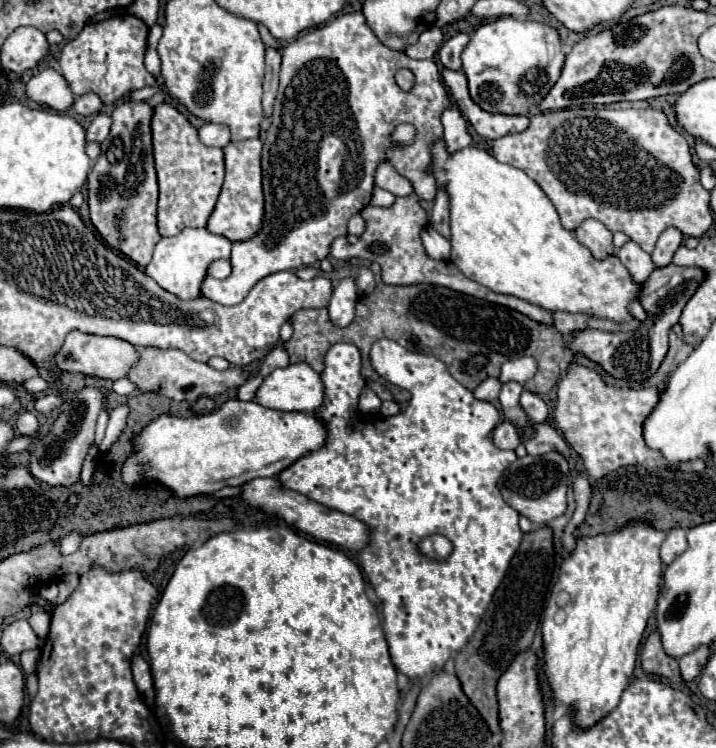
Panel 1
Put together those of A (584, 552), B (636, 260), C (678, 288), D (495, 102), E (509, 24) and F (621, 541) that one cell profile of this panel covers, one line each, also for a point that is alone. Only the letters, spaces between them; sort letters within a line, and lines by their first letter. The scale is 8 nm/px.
A F
B
C
D E

